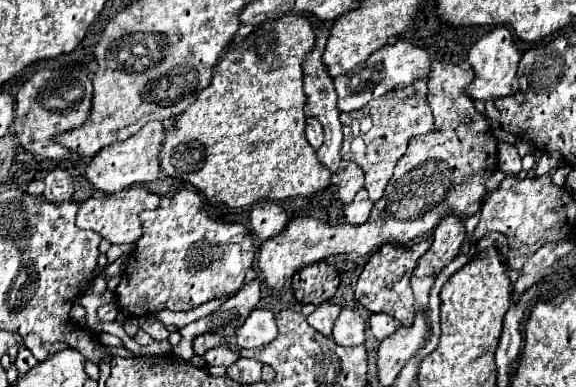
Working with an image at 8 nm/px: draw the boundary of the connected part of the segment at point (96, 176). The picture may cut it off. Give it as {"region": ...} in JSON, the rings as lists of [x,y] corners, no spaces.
{"region":[[[151,121],[151,125],[145,125],[143,129],[139,129],[135,135],[127,137],[121,143],[109,145],[107,149],[103,149],[99,155],[95,155],[87,167],[87,181],[93,185],[95,191],[101,191],[103,195],[113,195],[119,193],[135,183],[149,183],[149,181],[157,181],[161,175],[159,169],[159,145],[163,143],[163,125],[161,121]]]}

